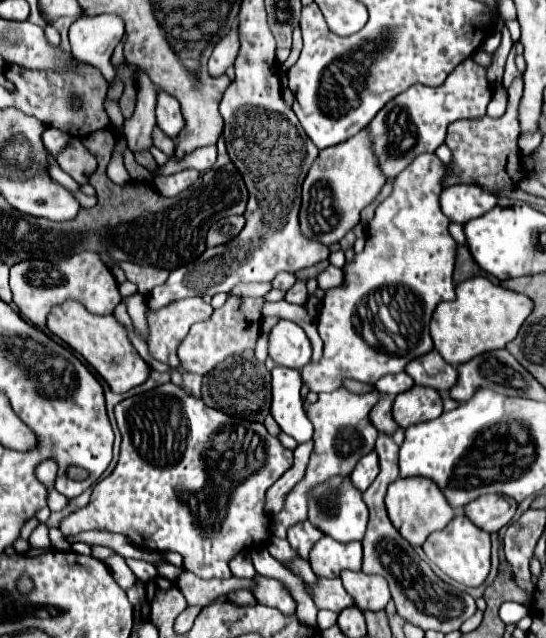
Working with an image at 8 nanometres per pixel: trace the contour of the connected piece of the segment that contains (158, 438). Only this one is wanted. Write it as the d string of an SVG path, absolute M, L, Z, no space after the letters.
M172 382L122 400L116 404L114 414L122 432L118 464L108 478L92 488L90 504L62 520L62 534L74 536L84 530L118 532L144 550L182 554L186 570L200 578L230 578L228 562L234 554L262 546L270 538L270 518L264 514L266 490L292 466L292 450L268 434L264 424L236 420L208 408L200 398L188 396Z

